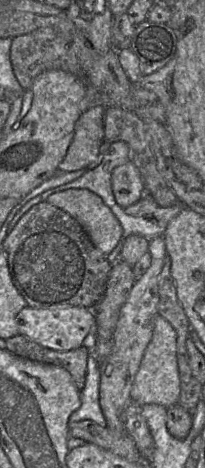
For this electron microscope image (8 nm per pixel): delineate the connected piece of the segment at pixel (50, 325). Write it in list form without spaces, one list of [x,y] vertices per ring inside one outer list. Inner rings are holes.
[[[25,307],[16,317],[19,335],[28,337],[46,348],[67,352],[81,348],[90,334],[95,334],[96,316],[91,309],[66,307],[56,309],[37,309]]]

